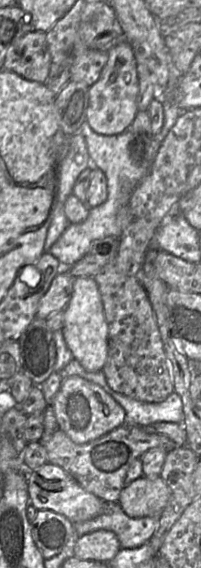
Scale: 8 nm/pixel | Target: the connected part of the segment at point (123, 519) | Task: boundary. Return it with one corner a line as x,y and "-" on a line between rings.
105,503
99,515
73,525
79,536
96,530
108,530
116,534
122,548
137,548
149,542
157,530
159,517
160,515
132,518
118,503

